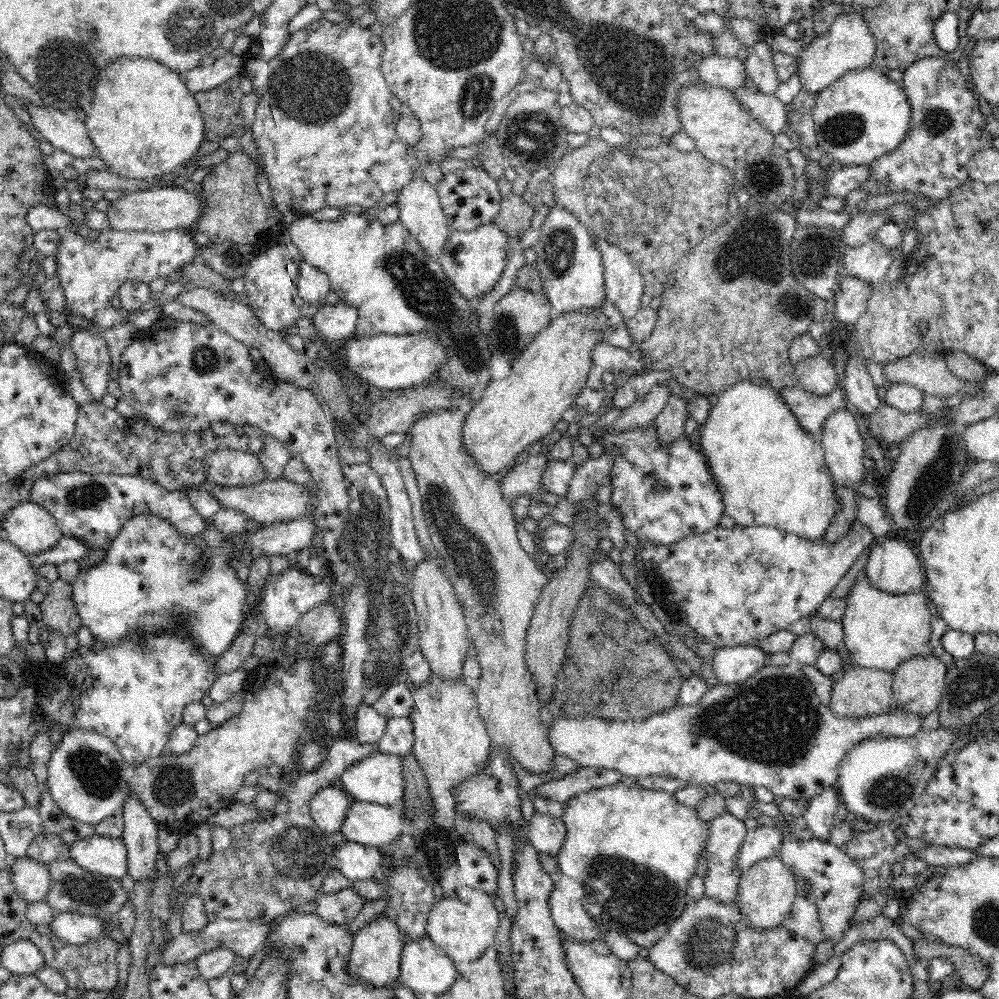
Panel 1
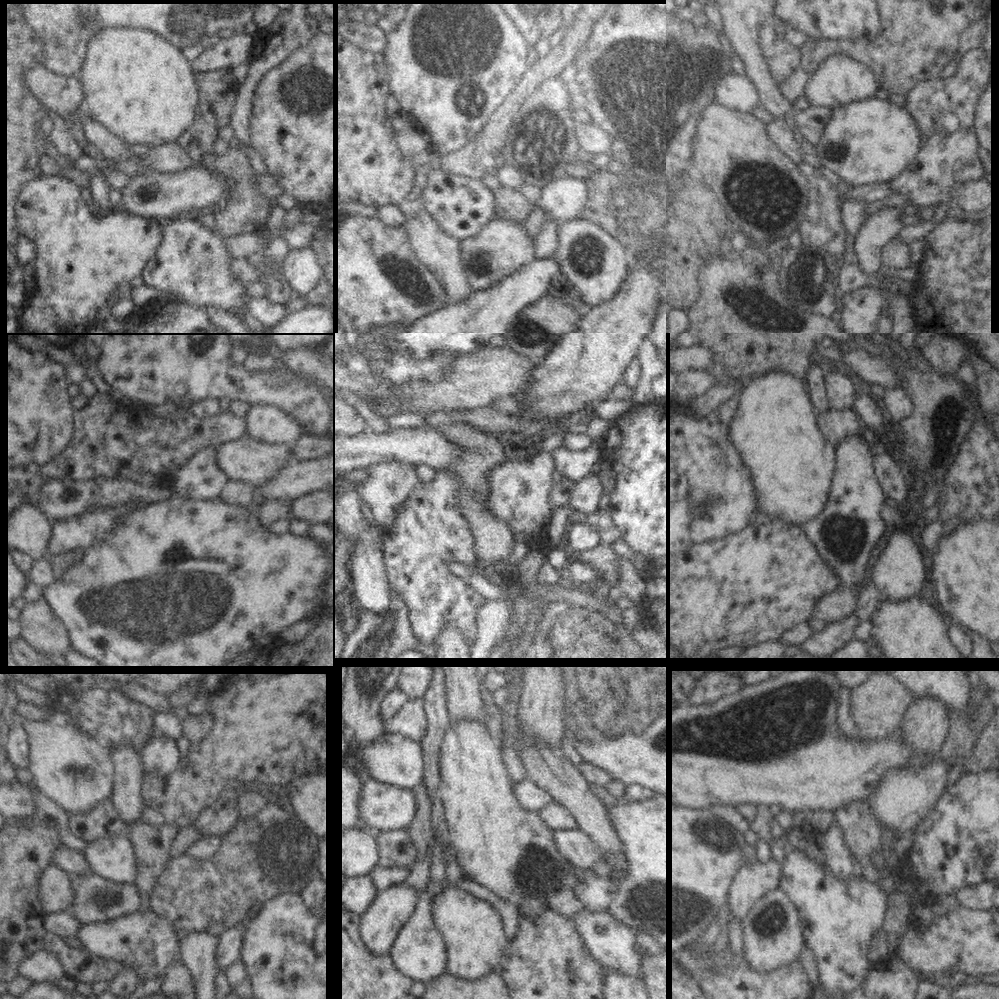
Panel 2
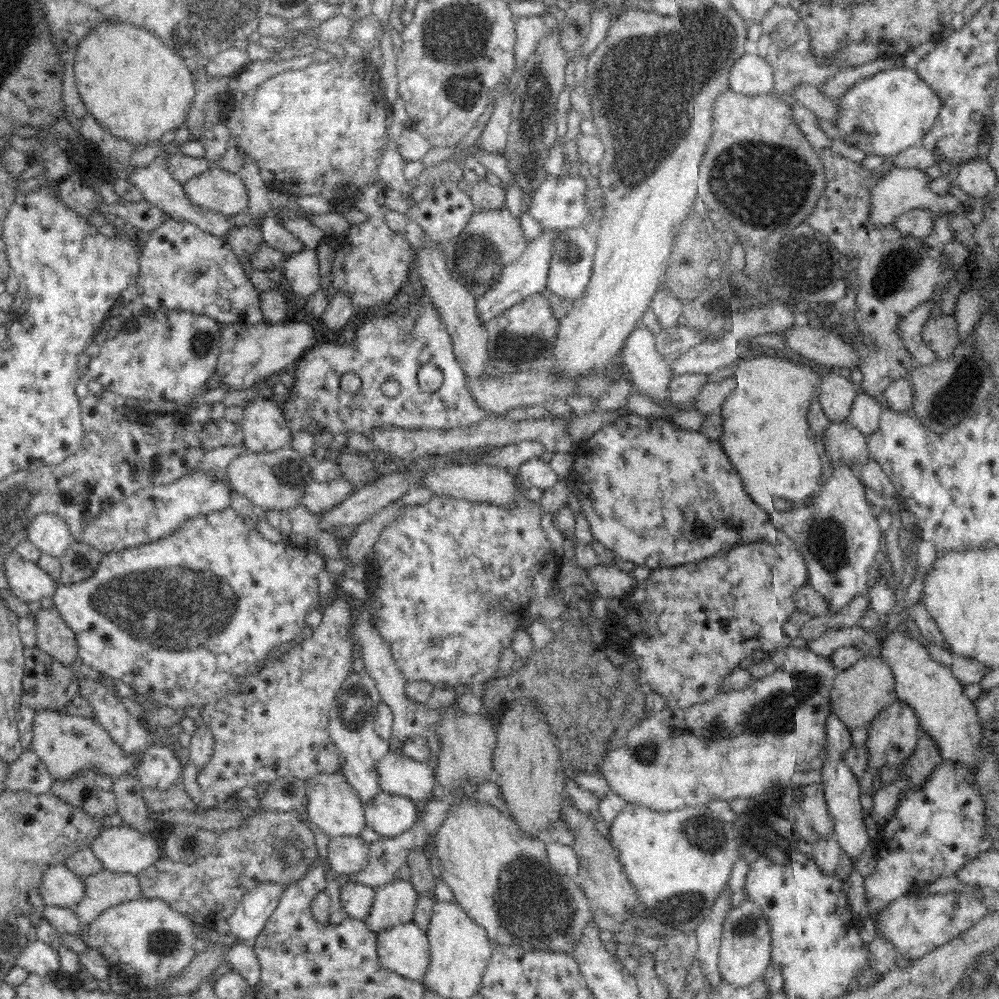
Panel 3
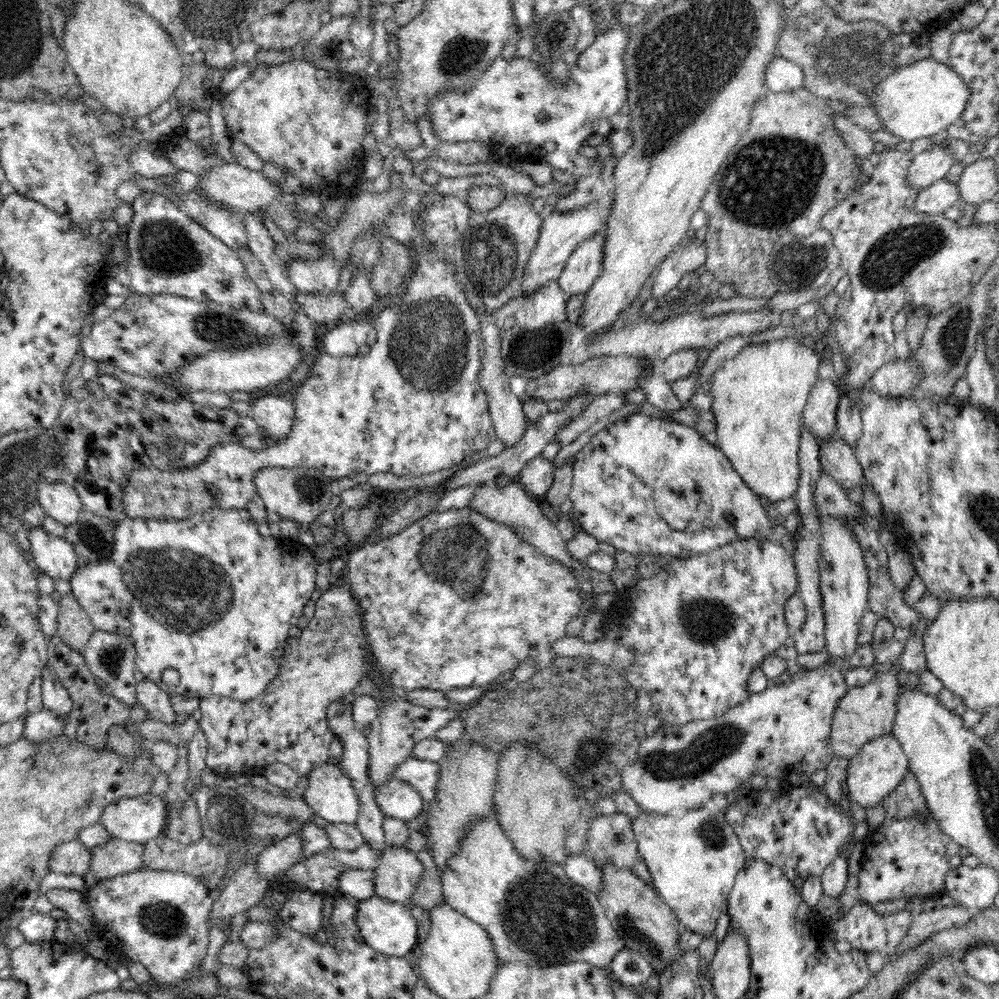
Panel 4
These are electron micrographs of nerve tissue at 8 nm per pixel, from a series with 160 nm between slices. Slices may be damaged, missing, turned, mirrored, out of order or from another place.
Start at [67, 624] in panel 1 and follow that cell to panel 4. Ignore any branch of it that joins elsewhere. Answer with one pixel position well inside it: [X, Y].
[75, 627]

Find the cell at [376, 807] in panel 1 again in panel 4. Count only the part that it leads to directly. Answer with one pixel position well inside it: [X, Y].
[400, 800]

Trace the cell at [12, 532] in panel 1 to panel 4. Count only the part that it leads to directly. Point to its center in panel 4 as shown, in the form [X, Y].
[61, 502]

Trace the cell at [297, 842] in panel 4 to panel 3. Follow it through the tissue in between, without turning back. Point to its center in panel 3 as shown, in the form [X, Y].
[249, 920]

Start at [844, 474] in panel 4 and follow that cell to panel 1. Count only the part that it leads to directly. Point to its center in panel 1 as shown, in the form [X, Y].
[812, 411]

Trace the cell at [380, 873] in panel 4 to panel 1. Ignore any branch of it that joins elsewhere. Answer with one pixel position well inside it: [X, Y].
[376, 957]

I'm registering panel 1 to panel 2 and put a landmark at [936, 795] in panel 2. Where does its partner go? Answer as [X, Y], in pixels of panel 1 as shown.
[919, 773]

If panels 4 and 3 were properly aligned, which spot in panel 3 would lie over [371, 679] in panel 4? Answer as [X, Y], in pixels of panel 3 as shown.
[383, 675]

